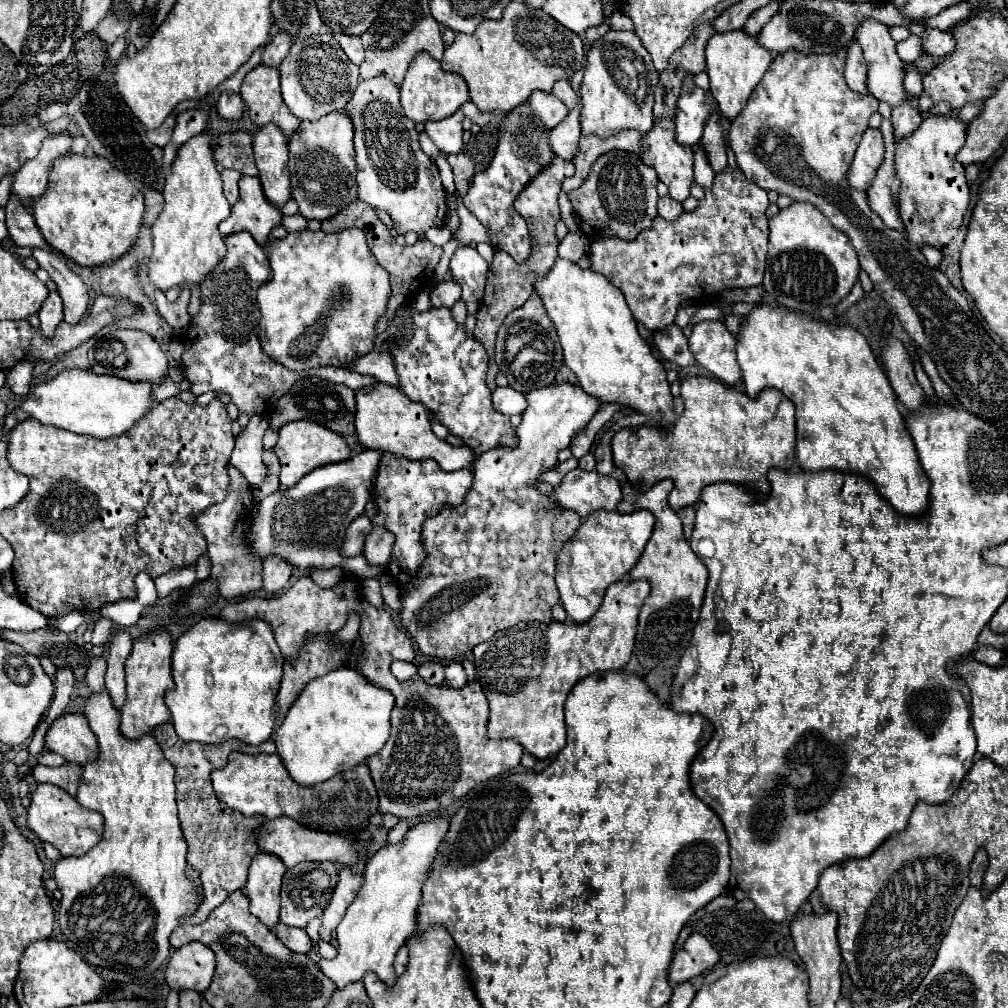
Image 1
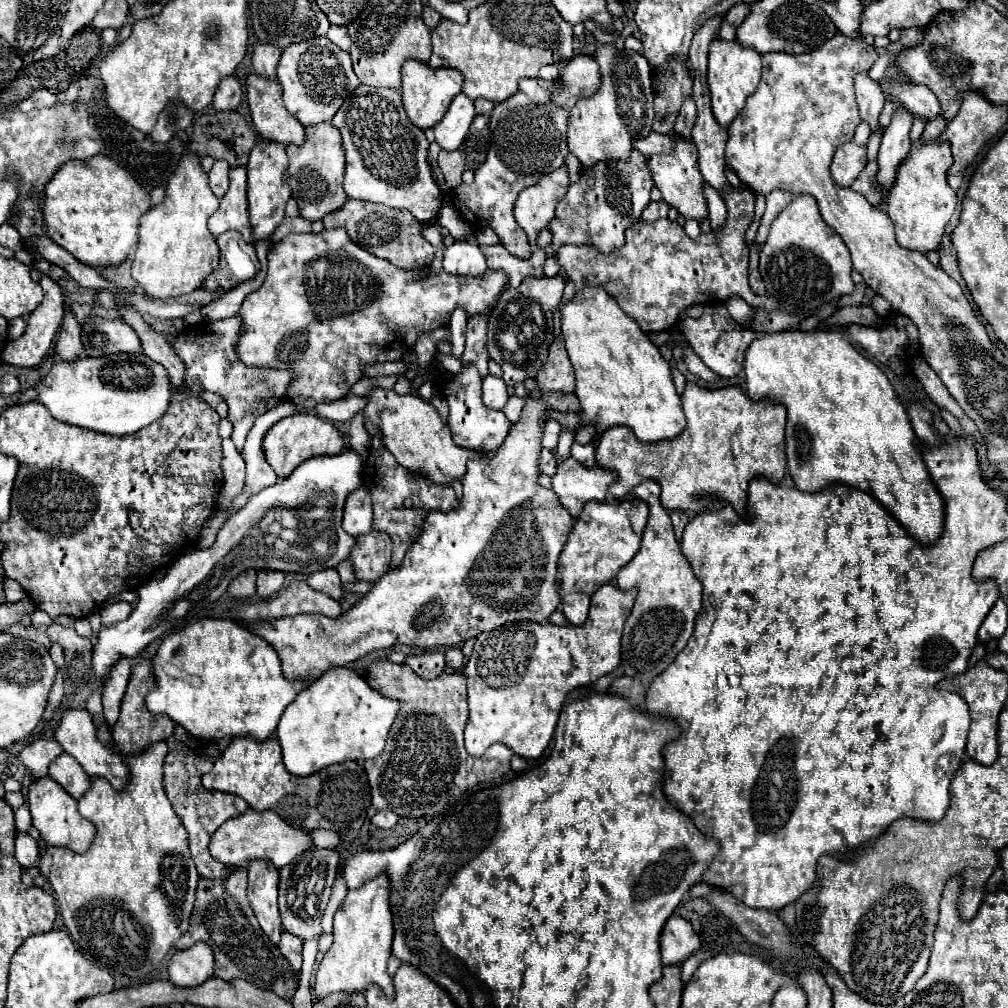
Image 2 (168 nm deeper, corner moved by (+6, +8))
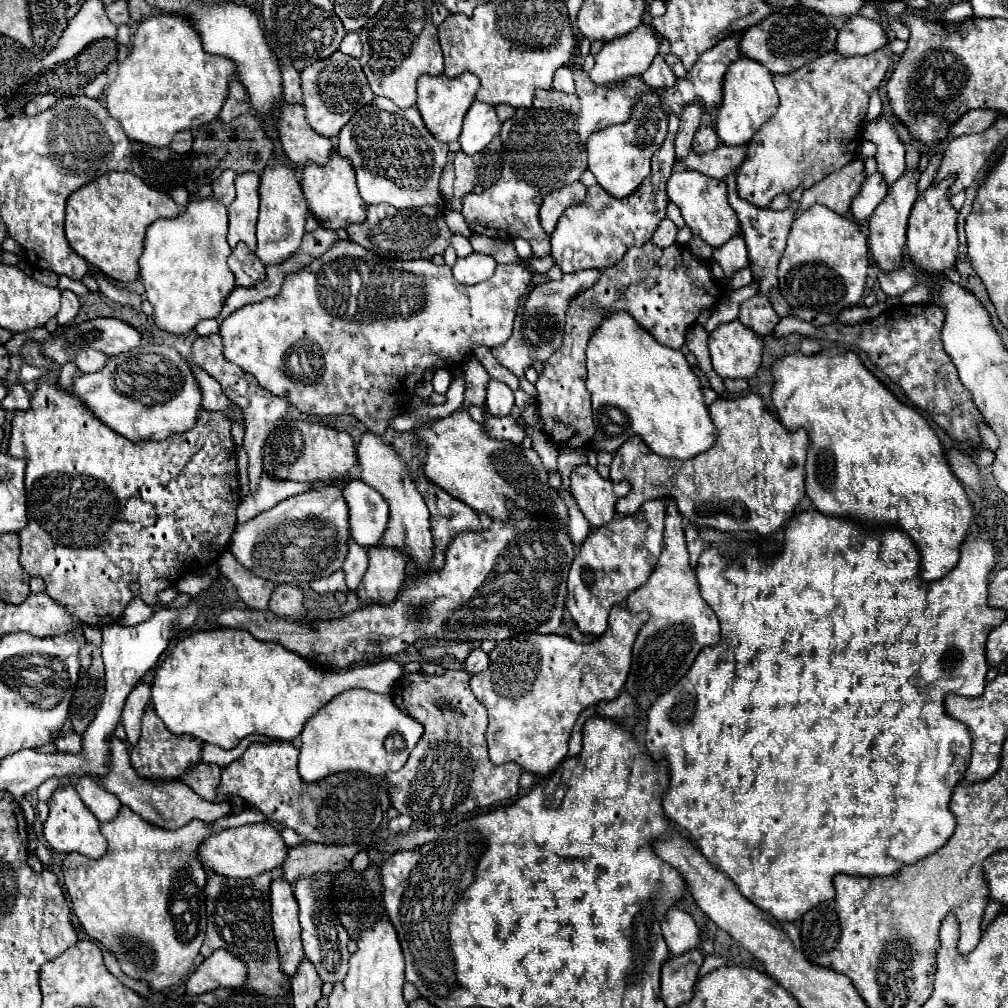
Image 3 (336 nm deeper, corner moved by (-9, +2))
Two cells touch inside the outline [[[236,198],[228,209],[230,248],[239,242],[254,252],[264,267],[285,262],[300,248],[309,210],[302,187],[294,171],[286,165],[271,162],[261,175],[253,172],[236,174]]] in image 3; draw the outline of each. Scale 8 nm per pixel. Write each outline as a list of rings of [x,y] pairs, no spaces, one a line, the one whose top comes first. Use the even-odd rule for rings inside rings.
[[[271,162],[261,173],[259,216],[256,225],[257,248],[254,254],[264,267],[285,262],[300,248],[309,210],[302,187],[294,171],[286,165]]]
[[[253,172],[236,174],[234,185],[236,189],[236,198],[228,209],[229,230],[227,241],[230,248],[234,248],[239,242],[246,244],[251,252],[257,248],[256,225],[259,216],[259,186],[261,175]]]

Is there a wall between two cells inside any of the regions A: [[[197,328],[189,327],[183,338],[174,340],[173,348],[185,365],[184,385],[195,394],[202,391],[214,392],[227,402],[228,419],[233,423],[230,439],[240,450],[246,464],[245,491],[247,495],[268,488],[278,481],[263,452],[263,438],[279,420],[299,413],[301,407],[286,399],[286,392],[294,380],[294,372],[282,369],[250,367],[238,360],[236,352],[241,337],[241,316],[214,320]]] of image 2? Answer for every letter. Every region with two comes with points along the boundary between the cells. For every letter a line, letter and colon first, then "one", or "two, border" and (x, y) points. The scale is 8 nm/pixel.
A: two, border (285, 399), (262, 413), (254, 421), (247, 432), (240, 451)

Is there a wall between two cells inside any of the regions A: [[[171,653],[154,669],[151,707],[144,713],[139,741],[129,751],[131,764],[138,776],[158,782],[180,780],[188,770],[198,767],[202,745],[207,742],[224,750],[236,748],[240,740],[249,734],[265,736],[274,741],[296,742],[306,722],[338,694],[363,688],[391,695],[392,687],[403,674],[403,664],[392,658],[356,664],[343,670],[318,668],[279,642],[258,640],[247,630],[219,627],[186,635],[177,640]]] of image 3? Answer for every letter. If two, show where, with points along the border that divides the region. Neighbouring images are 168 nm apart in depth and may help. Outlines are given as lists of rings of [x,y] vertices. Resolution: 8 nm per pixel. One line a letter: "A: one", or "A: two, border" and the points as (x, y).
A: two, border (151, 707), (167, 729), (177, 735), (193, 735), (203, 743)

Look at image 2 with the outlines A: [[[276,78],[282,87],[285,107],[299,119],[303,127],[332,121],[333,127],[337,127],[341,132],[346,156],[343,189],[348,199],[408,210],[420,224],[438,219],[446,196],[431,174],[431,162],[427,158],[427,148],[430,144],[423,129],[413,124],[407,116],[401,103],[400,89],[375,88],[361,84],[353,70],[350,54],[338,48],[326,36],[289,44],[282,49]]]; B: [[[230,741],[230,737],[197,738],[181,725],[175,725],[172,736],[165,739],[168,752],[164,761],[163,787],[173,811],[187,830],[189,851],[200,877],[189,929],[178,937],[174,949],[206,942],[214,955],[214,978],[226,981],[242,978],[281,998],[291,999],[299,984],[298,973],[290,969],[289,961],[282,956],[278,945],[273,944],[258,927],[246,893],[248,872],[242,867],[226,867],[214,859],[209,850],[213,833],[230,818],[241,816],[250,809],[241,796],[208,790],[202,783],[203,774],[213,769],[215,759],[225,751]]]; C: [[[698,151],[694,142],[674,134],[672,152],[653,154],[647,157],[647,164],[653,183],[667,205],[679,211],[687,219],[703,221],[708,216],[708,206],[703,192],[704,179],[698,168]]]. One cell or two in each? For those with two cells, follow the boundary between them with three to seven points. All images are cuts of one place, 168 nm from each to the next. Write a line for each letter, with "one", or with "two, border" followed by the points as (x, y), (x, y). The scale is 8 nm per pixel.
A: two, border (360, 83), (353, 90), (352, 94), (339, 106), (332, 116), (332, 120)
B: two, border (243, 868), (231, 873), (224, 879), (200, 878)
C: one

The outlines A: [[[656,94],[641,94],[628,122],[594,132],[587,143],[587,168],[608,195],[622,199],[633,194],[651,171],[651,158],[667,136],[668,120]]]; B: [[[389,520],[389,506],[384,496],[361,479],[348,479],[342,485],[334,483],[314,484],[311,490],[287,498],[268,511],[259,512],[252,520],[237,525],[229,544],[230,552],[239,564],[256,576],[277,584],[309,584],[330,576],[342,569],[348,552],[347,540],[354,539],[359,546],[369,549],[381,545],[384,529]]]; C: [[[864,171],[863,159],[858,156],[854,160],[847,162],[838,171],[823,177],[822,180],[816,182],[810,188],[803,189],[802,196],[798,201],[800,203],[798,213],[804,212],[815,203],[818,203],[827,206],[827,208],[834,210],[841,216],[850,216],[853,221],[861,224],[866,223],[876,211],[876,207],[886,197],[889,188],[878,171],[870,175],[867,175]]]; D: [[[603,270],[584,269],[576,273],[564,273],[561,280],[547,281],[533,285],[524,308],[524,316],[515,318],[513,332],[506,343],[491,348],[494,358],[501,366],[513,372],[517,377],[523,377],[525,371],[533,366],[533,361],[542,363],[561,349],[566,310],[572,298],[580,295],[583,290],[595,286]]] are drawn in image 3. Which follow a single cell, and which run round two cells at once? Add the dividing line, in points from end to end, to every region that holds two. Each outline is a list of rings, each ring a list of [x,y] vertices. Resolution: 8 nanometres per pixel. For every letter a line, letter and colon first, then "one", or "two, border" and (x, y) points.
A: one
B: two, border (342, 485), (343, 500), (348, 510), (347, 523), (350, 537)
C: two, border (867, 175), (849, 204), (848, 215)
D: one

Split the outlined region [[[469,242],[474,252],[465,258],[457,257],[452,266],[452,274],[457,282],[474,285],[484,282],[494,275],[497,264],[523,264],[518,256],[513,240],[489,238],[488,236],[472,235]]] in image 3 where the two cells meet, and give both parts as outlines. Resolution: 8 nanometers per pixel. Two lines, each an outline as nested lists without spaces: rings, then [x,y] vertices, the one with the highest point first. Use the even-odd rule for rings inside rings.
[[[472,235],[469,242],[474,251],[492,256],[497,264],[523,264],[518,256],[513,240],[489,238],[488,236]]]
[[[474,251],[465,258],[457,257],[457,261],[451,269],[457,282],[465,285],[474,285],[492,277],[496,265],[497,263],[492,256]]]

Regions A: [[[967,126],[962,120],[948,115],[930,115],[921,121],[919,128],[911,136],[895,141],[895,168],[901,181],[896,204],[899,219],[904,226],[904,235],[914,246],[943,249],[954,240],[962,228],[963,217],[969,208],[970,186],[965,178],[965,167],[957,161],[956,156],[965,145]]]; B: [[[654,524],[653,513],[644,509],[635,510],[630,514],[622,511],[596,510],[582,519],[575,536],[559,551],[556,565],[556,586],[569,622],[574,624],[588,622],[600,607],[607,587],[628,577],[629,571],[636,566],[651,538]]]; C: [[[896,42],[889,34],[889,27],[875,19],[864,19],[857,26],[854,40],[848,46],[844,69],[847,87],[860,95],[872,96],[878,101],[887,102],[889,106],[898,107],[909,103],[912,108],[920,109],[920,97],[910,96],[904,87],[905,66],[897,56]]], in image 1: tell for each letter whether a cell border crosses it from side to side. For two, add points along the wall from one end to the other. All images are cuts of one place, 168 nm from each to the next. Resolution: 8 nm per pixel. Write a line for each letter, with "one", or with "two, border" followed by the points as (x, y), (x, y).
A: one
B: one
C: two, border (854, 40), (858, 43), (867, 66), (866, 88), (870, 95)

